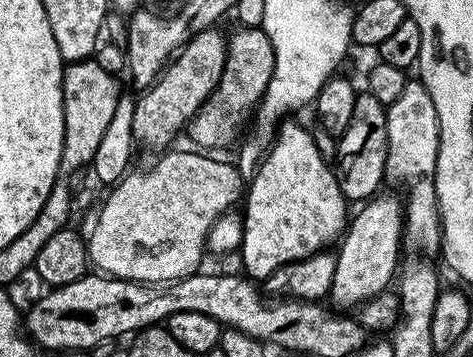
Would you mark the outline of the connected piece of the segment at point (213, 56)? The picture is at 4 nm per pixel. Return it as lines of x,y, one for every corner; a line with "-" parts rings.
219,27
194,33
160,71
158,79
138,94
132,125
136,146
159,149
155,151
163,151
174,146
171,144
174,143
175,136
188,128
199,108
218,87
222,72
225,71
227,43
228,38

